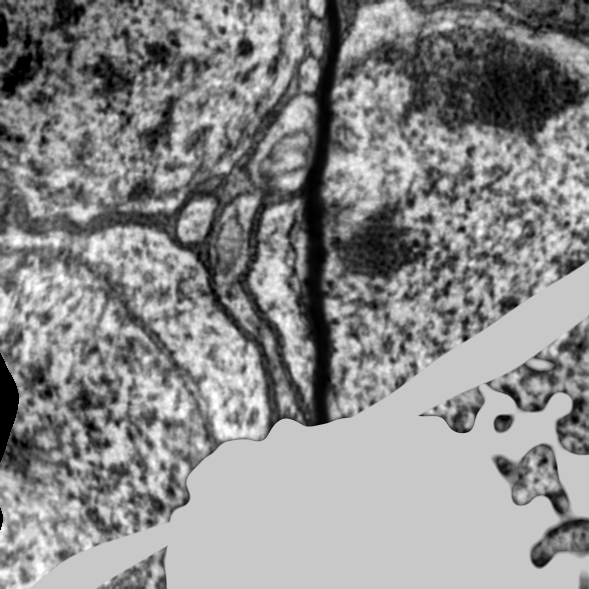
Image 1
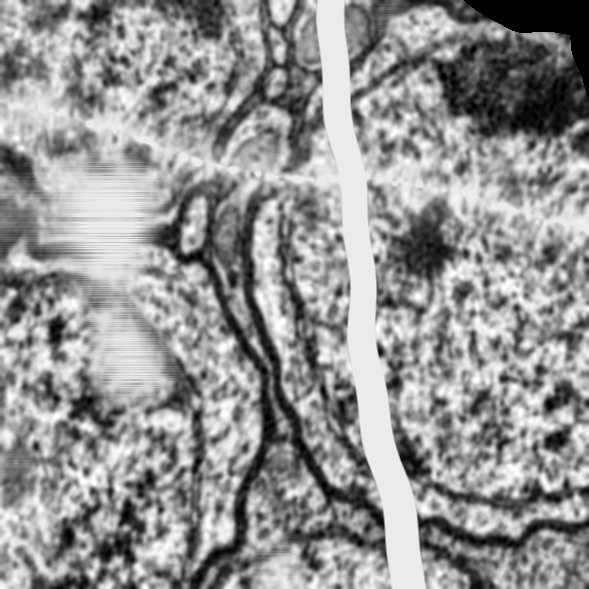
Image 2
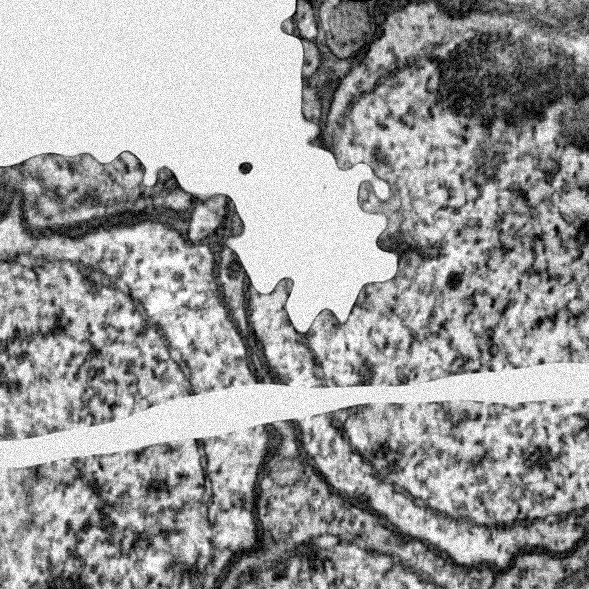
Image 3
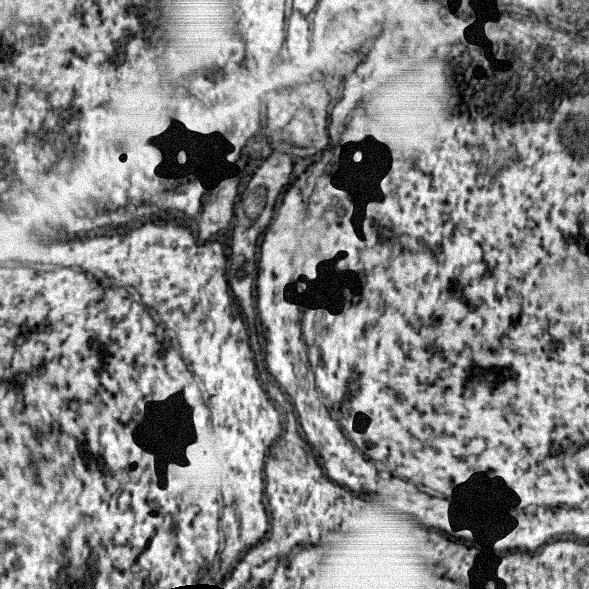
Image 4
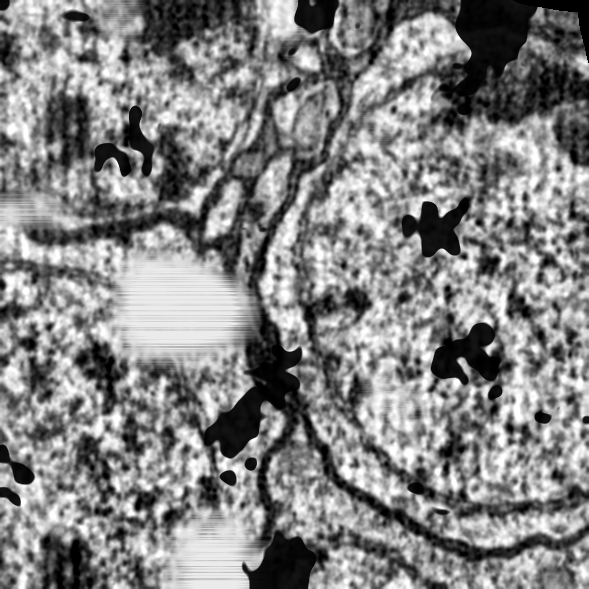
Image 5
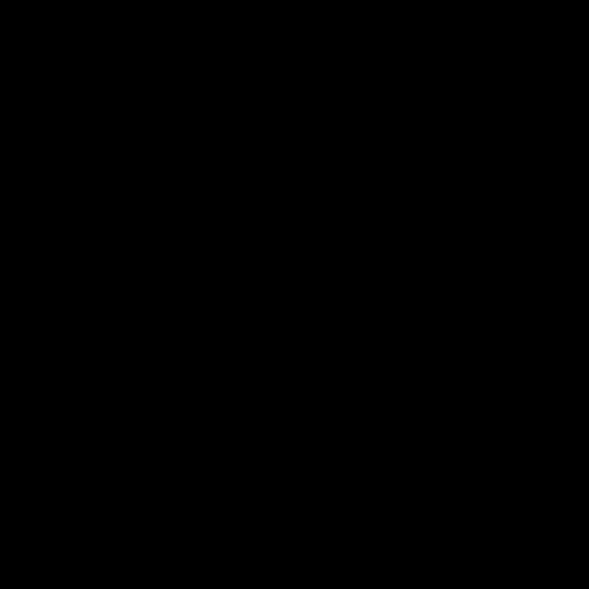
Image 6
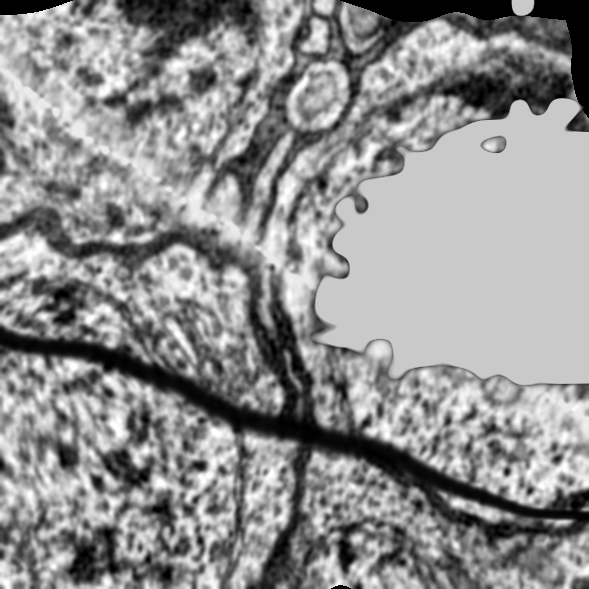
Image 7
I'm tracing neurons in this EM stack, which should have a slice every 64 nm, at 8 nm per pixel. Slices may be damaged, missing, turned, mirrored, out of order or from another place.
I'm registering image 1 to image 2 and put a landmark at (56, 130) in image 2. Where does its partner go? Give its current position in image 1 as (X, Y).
(57, 113)

